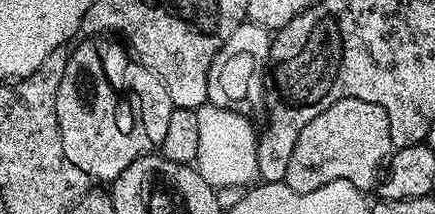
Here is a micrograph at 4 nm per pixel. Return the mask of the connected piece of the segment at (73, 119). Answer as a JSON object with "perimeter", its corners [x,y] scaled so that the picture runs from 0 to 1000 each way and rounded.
{"perimeter":[[[182,196],[163,220],[152,336],[143,336],[143,374],[133,393],[129,533],[138,551],[138,617],[147,636],[184,626],[182,771],[198,785],[205,836],[221,846],[223,832],[239,850],[230,860],[255,860],[274,813],[290,804],[290,785],[299,785],[299,766],[308,766],[308,748],[370,696],[398,491],[372,374],[352,327],[338,327],[320,285],[292,290],[257,252],[239,271],[237,243],[216,210]]]}

